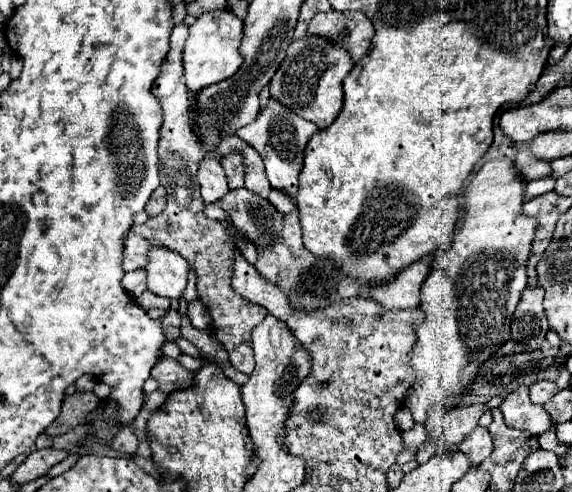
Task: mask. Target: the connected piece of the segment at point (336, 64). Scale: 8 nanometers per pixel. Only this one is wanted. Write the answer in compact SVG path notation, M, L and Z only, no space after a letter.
M320 35L294 39L286 51L284 61L270 81L270 97L300 115L302 119L316 123L318 129L326 129L338 117L344 105L342 81L350 73L352 65L354 61L348 51L344 51L344 47L336 47L332 41Z

